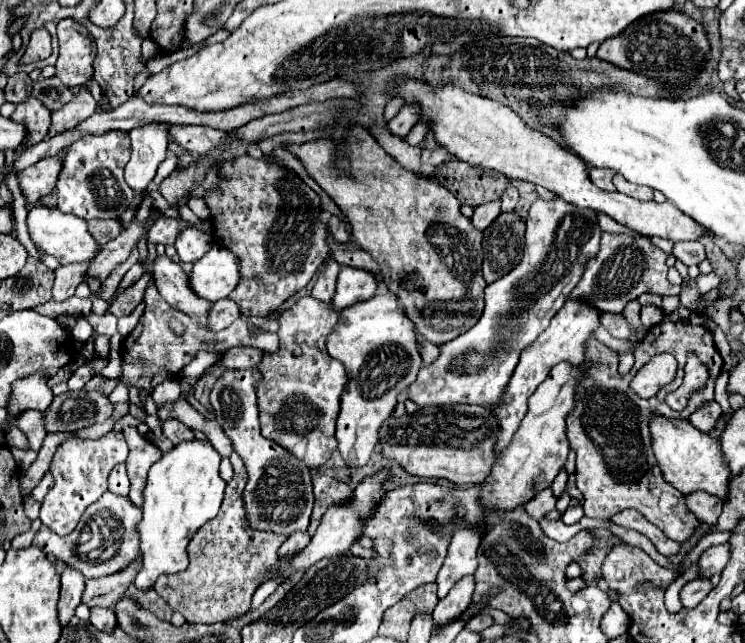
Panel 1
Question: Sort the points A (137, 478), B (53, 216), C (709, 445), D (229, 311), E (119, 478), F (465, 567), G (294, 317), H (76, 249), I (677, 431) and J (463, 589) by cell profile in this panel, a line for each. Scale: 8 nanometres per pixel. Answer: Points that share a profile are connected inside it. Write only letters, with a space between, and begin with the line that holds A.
A
B H
C I
D
E
F
G
J

